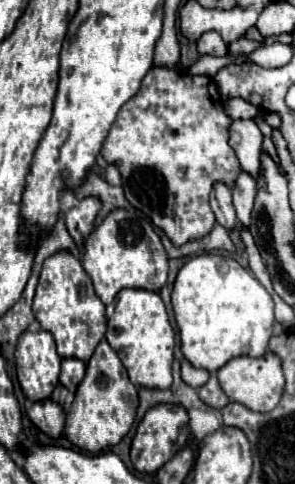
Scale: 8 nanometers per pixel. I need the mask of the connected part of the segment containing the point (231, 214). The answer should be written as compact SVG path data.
M215 183L211 189L211 197L209 197L211 209L217 217L217 223L221 223L225 229L233 229L237 225L237 217L235 217L235 209L231 203L231 187L223 185L223 183Z

